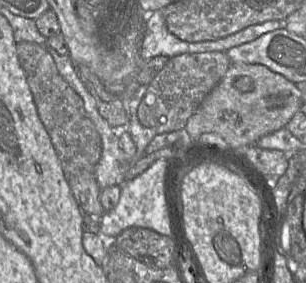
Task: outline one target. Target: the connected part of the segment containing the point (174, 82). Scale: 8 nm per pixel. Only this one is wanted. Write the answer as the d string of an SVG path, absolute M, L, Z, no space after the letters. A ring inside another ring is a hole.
M222 51L184 53L169 58L148 84L137 110L139 122L154 129L156 134L183 131L189 118L221 81L230 65L226 52Z

